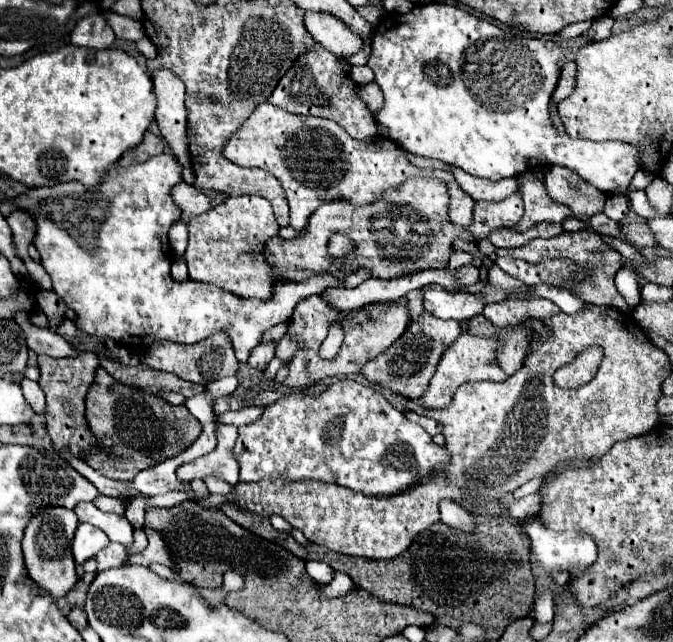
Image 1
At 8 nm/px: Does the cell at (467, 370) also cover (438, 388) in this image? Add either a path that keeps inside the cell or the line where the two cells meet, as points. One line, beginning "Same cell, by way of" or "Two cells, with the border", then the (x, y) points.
Same cell, by way of (451, 383)

